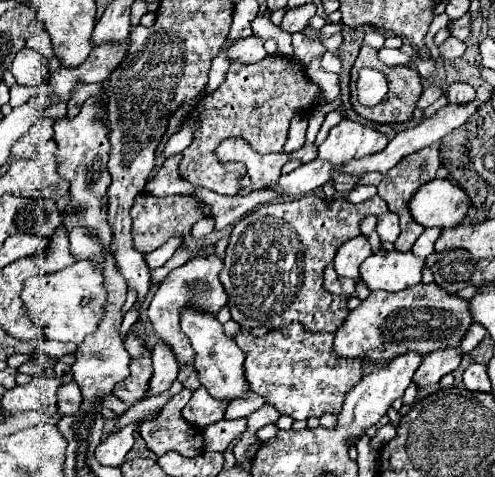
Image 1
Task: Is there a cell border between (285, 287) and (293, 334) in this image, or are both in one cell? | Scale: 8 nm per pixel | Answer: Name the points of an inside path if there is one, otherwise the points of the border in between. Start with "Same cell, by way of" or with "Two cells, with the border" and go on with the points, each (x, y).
Two cells, with the border (272, 330), (282, 329), (282, 327), (287, 327), (288, 325), (294, 323), (301, 323), (308, 331), (311, 332), (325, 331), (335, 333)

